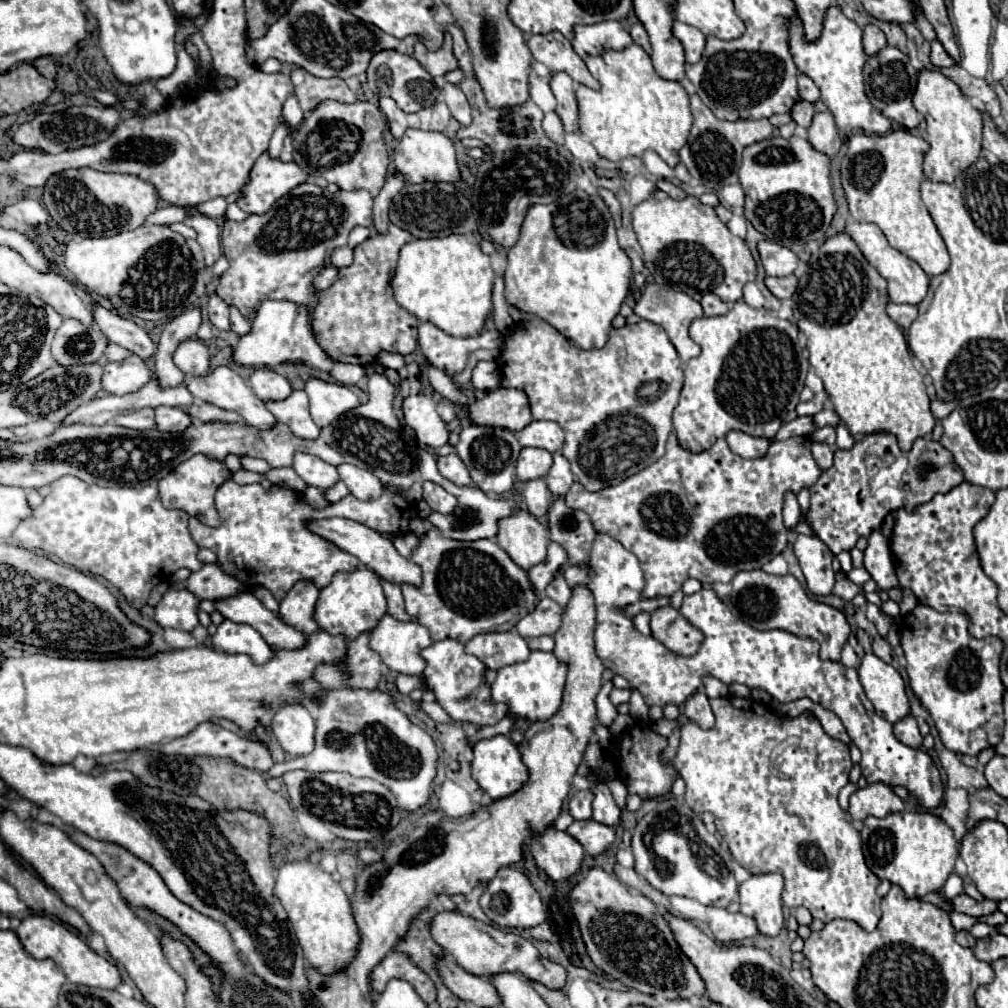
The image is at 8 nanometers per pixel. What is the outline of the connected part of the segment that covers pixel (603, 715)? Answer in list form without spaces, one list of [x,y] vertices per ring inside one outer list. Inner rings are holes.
[[[611,681],[603,683],[603,687],[601,687],[601,691],[599,691],[597,699],[595,699],[597,719],[599,719],[599,723],[603,723],[603,725],[611,725],[611,721],[617,717],[617,709],[615,709],[615,705],[609,701],[609,691],[611,691],[611,689],[613,689],[613,683],[611,683]]]

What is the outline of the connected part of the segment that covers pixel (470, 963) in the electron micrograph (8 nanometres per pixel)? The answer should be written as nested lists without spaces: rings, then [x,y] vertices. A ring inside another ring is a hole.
[[[443,911],[443,913],[435,915],[435,919],[431,923],[431,935],[471,975],[495,977],[499,973],[519,973],[527,981],[541,983],[547,989],[563,989],[563,985],[567,981],[567,971],[561,965],[553,963],[551,959],[543,957],[531,941],[527,941],[521,935],[515,935],[511,931],[481,923],[473,917],[465,917],[459,911],[457,913]]]

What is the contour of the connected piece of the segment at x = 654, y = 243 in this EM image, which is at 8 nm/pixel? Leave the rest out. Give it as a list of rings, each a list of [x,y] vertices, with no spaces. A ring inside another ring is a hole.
[[[657,189],[651,199],[639,203],[633,209],[633,227],[643,249],[643,263],[659,285],[669,285],[675,291],[683,291],[687,295],[691,295],[691,289],[699,293],[713,293],[725,303],[735,303],[743,295],[743,285],[753,281],[757,275],[757,267],[747,243],[735,237],[717,217],[715,209],[703,205],[697,197],[685,197],[683,201],[677,201]]]

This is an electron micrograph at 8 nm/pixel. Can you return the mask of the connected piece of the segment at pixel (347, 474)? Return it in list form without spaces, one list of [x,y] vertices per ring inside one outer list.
[[[343,463],[337,467],[341,481],[357,499],[377,499],[383,493],[383,483],[369,471]]]

